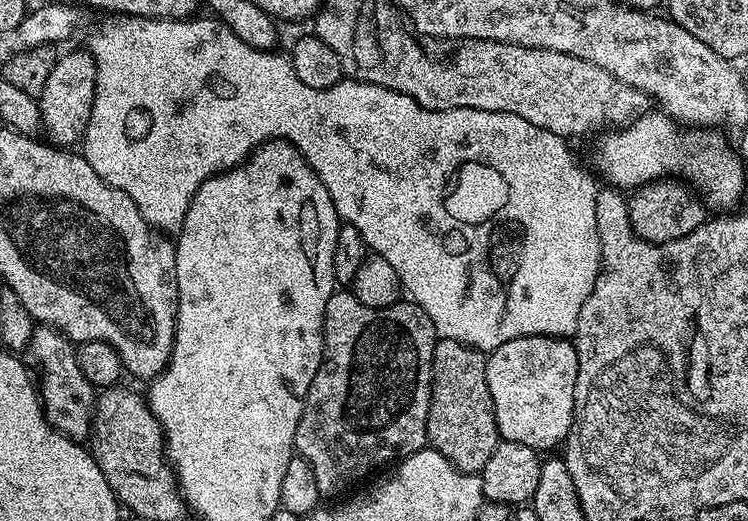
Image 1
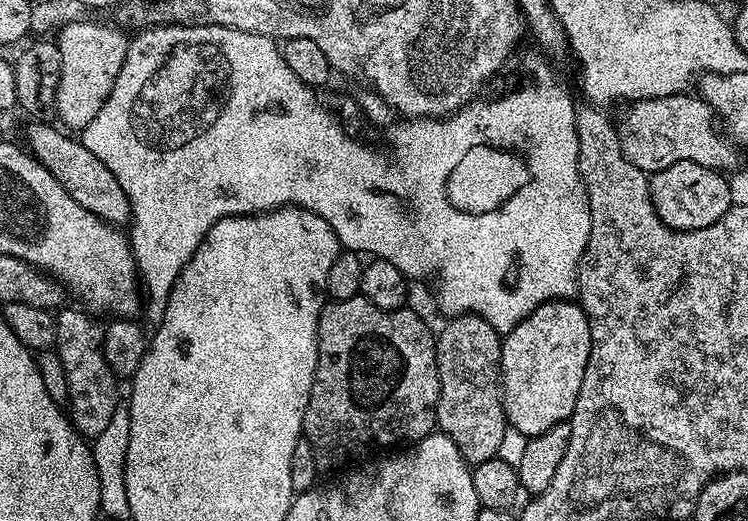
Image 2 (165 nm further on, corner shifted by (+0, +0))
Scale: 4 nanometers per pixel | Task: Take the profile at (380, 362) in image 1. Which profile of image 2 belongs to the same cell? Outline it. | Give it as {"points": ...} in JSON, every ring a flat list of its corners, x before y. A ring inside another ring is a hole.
{"points":[[362,295,345,300,334,300,325,303,324,309,320,311,320,321,316,331,316,345,318,346,318,362,316,363,316,373,314,382,310,390,310,402,306,406,304,415,303,439,310,442,310,446,316,455,317,465,332,468,335,464,344,464,355,452,360,452,363,448,376,448,379,444,396,444,399,440,408,439,408,442,415,442,428,436,436,428,436,403,440,393,440,379,436,369,436,336,434,332,424,325,424,320,416,312,411,312,411,307,405,306,387,312,378,310,366,297]]}

